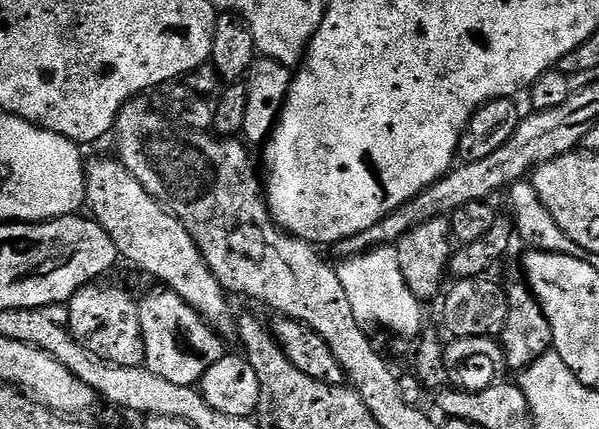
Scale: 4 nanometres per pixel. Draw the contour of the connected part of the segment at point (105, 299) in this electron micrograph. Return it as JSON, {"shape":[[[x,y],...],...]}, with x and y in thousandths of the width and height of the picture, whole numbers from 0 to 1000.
{"shape":[[[157,660],[140,664],[112,706],[115,779],[145,818],[179,837],[179,846],[199,855],[237,855],[242,848],[242,802],[232,753],[230,704],[209,674],[195,664]]]}

